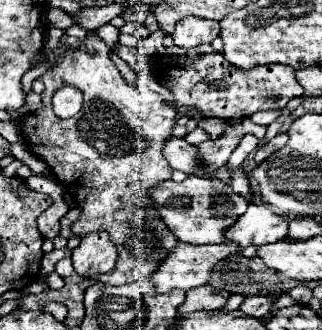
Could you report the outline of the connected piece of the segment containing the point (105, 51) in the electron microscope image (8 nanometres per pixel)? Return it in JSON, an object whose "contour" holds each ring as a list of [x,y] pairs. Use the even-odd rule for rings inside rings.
{"contour":[[[96,34],[84,38],[82,48],[70,48],[66,56],[58,62],[58,66],[40,76],[40,80],[46,86],[42,92],[42,108],[28,114],[20,122],[20,134],[24,136],[26,148],[48,164],[50,172],[62,184],[64,192],[74,196],[74,206],[80,208],[80,216],[72,222],[70,230],[78,236],[104,230],[118,248],[116,268],[112,272],[91,276],[89,279],[112,286],[122,286],[132,284],[140,278],[148,278],[178,244],[176,236],[160,218],[150,196],[150,190],[158,182],[170,180],[172,176],[172,168],[168,160],[162,156],[162,148],[172,138],[172,130],[178,120],[178,110],[168,106],[168,102],[156,98],[156,93],[150,89],[148,94],[146,90],[132,88],[116,70],[114,62],[110,60],[110,54],[110,48]],[[64,84],[74,86],[84,94],[84,106],[76,116],[60,120],[52,112],[52,96]]]}

